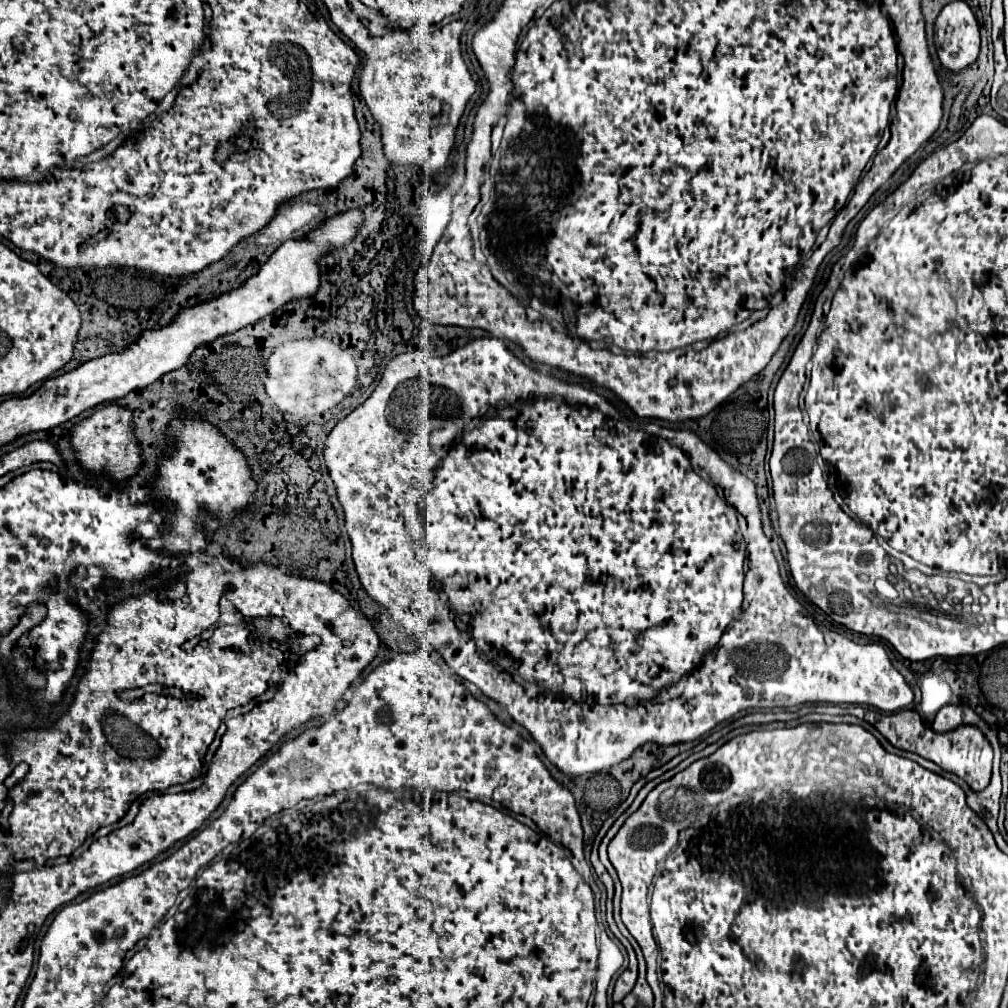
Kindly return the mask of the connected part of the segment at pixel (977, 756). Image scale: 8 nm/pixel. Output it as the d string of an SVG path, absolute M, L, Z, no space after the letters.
M861 708L861 718L867 718L873 722L873 726L895 746L907 752L915 752L927 760L933 760L937 766L941 766L947 772L957 774L961 780L965 780L971 790L981 792L987 788L991 780L991 762L993 762L993 750L991 744L987 742L987 736L971 724L957 726L955 730L947 734L939 734L931 728L925 728L919 714L915 710L899 710L899 714L877 714L877 712L867 712Z

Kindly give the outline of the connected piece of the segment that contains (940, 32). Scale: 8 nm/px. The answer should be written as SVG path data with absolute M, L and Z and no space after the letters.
M965 2L947 4L935 20L939 62L949 72L961 72L979 56L981 37L975 14Z

